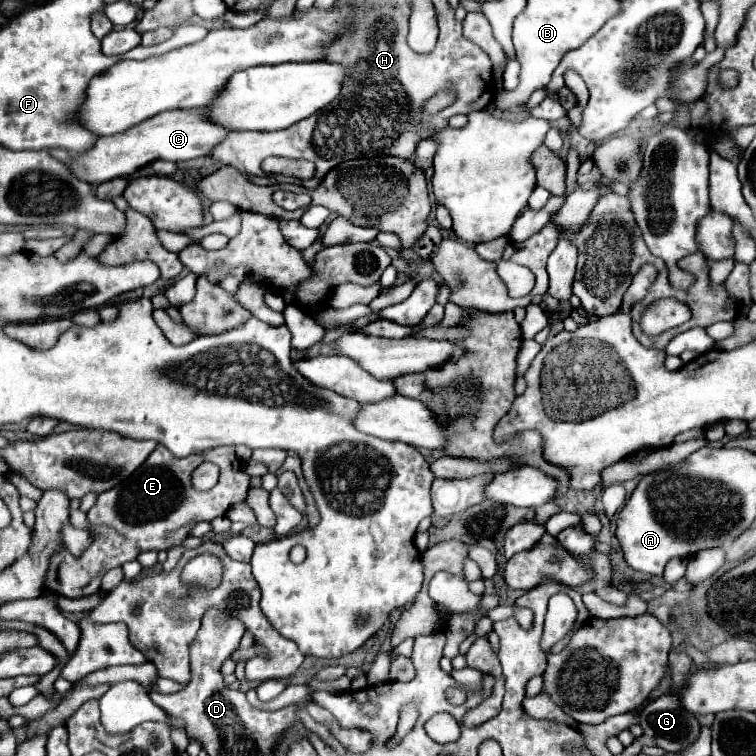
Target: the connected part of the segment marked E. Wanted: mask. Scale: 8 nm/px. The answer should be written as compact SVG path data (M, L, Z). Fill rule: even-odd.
M158 445L136 473L132 473L114 489L98 495L96 505L88 511L88 519L94 525L92 545L80 559L72 557L64 547L58 551L58 555L52 555L44 589L64 597L86 597L98 593L100 579L108 569L136 559L142 551L162 551L180 545L190 535L196 523L222 517L226 515L230 505L242 503L248 495L248 489L250 477L240 467L240 459L236 457L234 447L216 447L202 455L180 459L174 457L166 447ZM202 461L214 461L220 467L220 479L210 491L198 491L192 487L192 471ZM170 525L174 533L172 539L168 537ZM106 527L114 529L124 539L110 539L110 535L106 535Z

